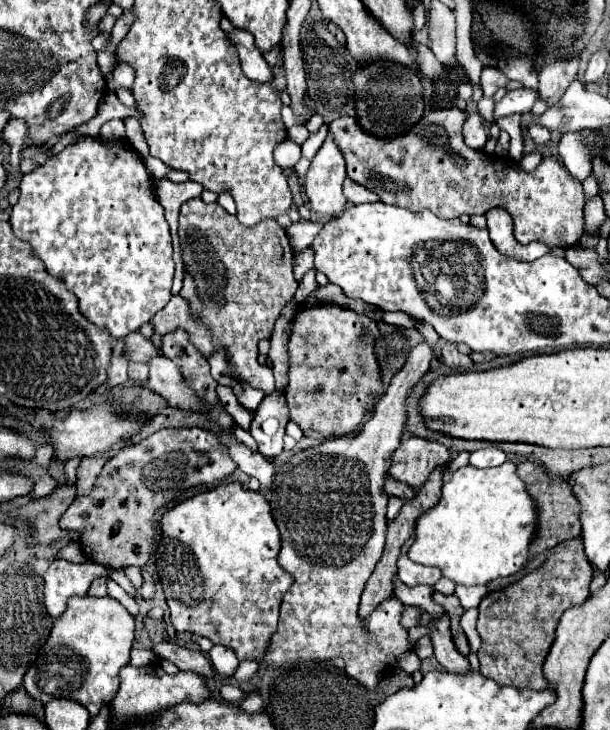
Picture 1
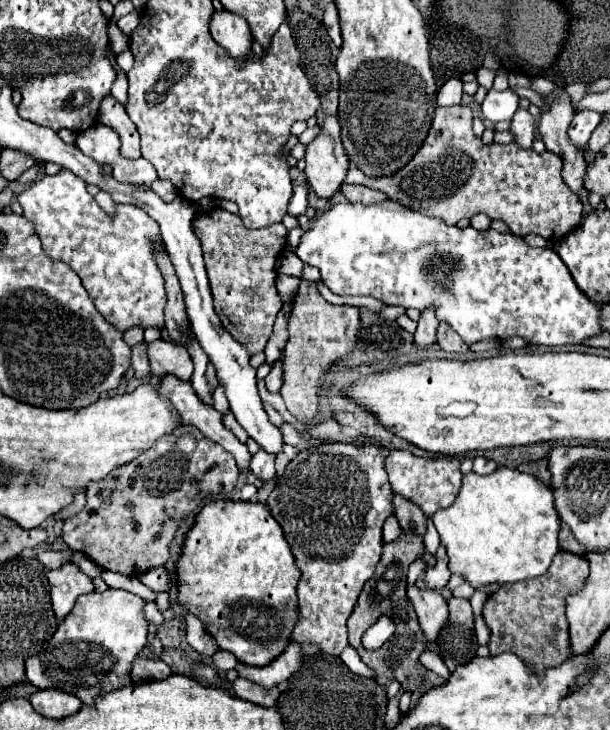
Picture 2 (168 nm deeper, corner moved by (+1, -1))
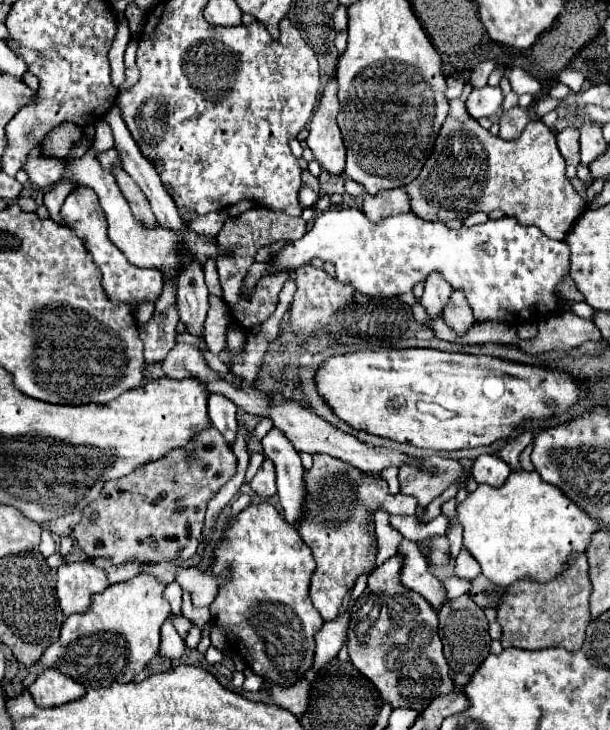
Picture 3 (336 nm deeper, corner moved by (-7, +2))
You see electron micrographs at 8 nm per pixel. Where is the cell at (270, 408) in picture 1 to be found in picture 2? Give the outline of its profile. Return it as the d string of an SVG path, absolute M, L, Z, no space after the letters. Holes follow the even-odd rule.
M262 450L256 452L252 456L252 460L250 460L250 470L252 470L252 474L258 480L270 482L274 478L274 474L276 474L276 470L274 470L274 456L266 456L266 452L262 452Z

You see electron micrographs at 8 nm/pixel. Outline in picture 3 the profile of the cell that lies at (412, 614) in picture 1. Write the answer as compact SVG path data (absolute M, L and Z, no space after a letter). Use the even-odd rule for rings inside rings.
M396 553L368 575L368 585L350 617L348 651L352 663L376 685L384 701L422 713L434 697L450 693L454 683L442 653L438 615L424 597L404 597L412 591L400 581L402 565L404 557Z

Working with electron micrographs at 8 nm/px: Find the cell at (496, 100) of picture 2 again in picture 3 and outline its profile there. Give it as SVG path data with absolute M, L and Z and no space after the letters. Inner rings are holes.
M486 85L486 87L474 89L470 93L470 97L466 99L466 107L474 119L480 119L480 117L496 115L502 109L502 101L504 101L502 89Z

